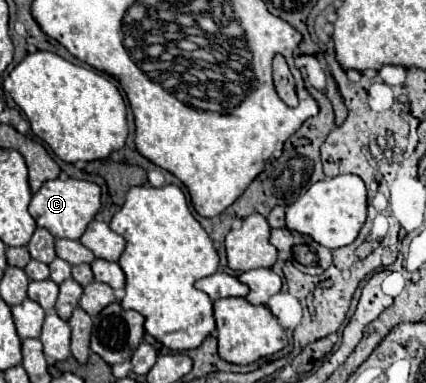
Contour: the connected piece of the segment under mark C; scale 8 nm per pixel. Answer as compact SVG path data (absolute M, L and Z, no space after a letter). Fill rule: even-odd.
M57 177L51 181L45 181L41 189L33 195L29 203L29 213L37 221L37 227L47 229L53 237L65 237L65 239L79 239L89 221L97 215L101 207L101 189L99 185L91 181L71 179L71 177Z

